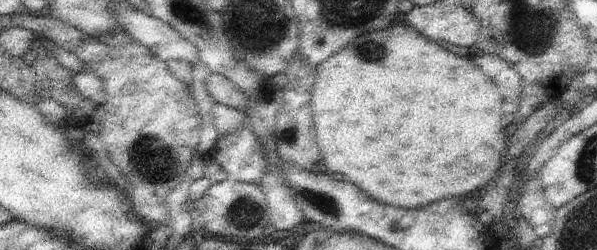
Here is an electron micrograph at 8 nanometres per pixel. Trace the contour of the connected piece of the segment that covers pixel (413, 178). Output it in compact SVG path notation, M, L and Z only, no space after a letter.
M395 22L387 28L363 33L353 42L349 42L345 48L333 54L331 58L321 62L317 66L317 78L312 93L312 115L317 144L322 152L322 165L329 171L340 172L343 176L347 176L357 188L361 188L377 202L417 210L421 206L429 206L431 202L439 202L451 196L465 199L465 196L469 196L471 192L492 183L500 173L499 168L505 164L509 141L502 122L504 104L493 79L473 62L471 56L461 57L447 51L439 43L429 40L406 22L401 24Z

